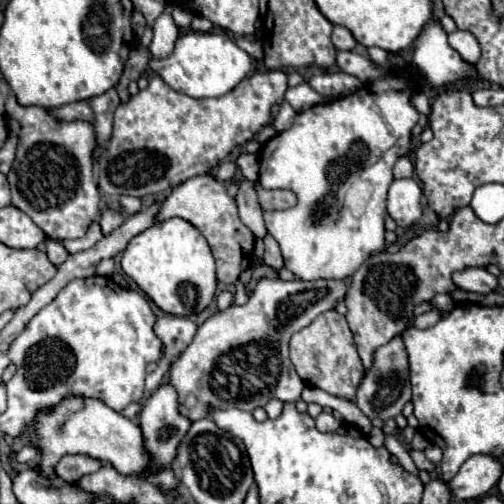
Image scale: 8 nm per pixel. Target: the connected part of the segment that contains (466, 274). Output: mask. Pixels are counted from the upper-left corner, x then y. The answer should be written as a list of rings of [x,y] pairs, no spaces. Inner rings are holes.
[[[469,267],[453,273],[453,283],[463,289],[463,291],[473,291],[473,293],[491,293],[497,289],[497,277],[491,275],[483,267]]]

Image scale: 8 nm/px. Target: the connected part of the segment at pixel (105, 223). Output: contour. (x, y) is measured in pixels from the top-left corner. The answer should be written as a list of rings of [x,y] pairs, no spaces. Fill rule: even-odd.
[[[107,209],[103,215],[101,215],[101,219],[99,219],[99,225],[101,225],[101,231],[103,231],[103,235],[107,237],[113,229],[117,229],[121,223],[123,223],[125,219],[123,219],[123,215],[119,213],[119,211],[113,211],[113,209]]]

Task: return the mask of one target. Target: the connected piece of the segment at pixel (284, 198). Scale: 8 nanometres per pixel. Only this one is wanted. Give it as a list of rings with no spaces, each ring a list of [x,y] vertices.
[[[259,181],[255,183],[255,191],[259,197],[259,205],[263,211],[273,211],[273,209],[287,209],[293,207],[297,203],[297,197],[291,191],[285,189],[277,189],[277,191],[267,191],[259,185]]]

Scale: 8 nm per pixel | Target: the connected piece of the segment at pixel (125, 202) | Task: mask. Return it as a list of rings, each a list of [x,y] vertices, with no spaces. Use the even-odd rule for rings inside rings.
[[[121,195],[119,199],[119,205],[121,205],[121,209],[127,213],[127,215],[133,215],[133,213],[137,213],[139,209],[141,209],[141,201],[137,199],[137,197],[129,197],[129,195]]]

